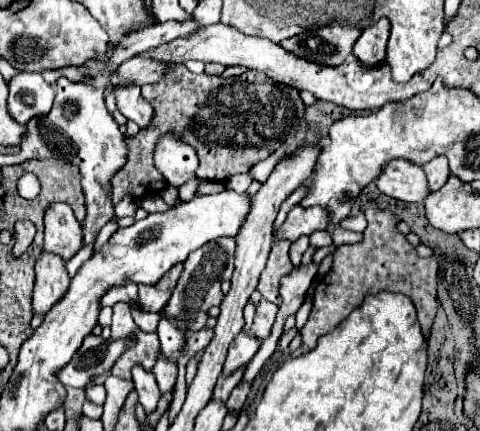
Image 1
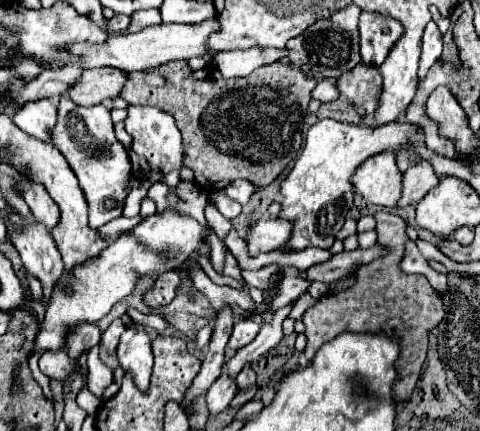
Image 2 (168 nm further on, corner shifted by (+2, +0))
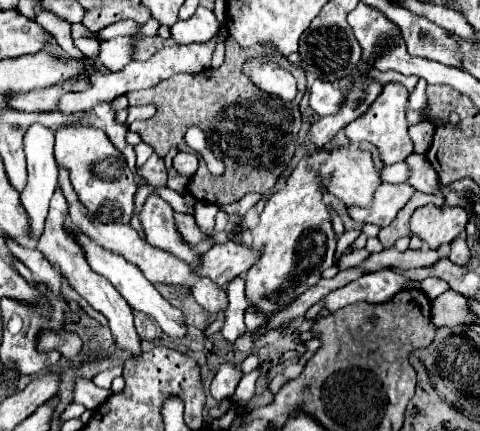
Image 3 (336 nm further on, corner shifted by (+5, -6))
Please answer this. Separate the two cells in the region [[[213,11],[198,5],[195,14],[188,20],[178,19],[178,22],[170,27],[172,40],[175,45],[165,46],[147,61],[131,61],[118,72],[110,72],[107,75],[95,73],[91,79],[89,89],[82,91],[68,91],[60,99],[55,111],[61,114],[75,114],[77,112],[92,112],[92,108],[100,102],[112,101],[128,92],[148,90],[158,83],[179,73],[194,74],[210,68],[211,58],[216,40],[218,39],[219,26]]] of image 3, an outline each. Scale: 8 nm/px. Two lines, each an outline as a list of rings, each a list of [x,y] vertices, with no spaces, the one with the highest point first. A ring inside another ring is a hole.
[[[198,5],[195,14],[188,20],[178,19],[170,27],[172,40],[180,45],[204,44],[217,37],[219,26],[213,11]]]
[[[218,37],[212,38],[208,43],[196,44],[191,43],[187,45],[165,46],[156,54],[148,58],[147,61],[131,61],[118,72],[110,72],[107,75],[95,73],[91,79],[89,89],[82,91],[68,91],[60,99],[55,108],[55,111],[61,114],[75,114],[77,112],[92,112],[92,108],[100,102],[112,101],[119,96],[127,95],[128,92],[148,90],[154,88],[158,83],[167,78],[177,75],[179,73],[194,74],[203,72],[203,70],[210,68],[211,58],[214,46]]]

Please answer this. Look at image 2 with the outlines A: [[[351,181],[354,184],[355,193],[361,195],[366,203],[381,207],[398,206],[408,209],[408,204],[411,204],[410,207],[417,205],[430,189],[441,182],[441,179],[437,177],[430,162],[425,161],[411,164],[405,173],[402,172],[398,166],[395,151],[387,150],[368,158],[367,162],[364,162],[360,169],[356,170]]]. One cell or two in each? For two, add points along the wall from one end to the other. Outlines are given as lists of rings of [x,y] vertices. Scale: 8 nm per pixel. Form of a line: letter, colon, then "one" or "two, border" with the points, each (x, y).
A: two, border (405, 173), (402, 178), (402, 193), (397, 201), (397, 205)

